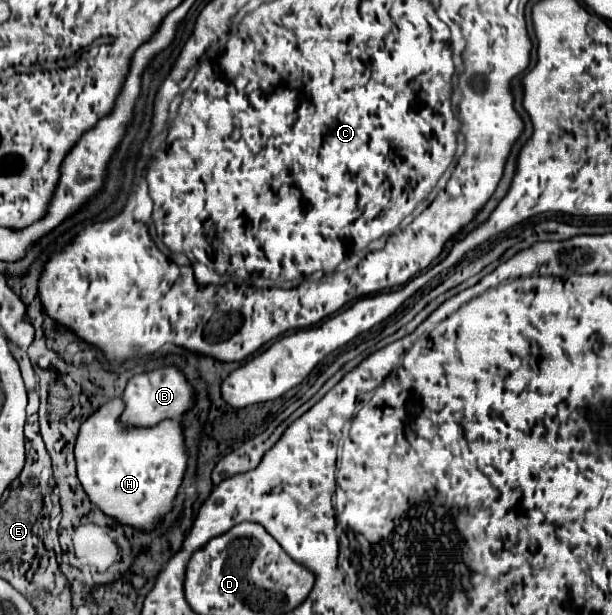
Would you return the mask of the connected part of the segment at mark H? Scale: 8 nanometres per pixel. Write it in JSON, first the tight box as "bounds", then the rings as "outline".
{"bounds":[75,398,187,530],"outline":[[[115,398],[81,424],[75,444],[77,476],[89,500],[100,510],[121,524],[153,530],[171,508],[187,466],[181,424],[165,420],[153,428],[125,428],[117,422],[121,410],[123,400]]]}

